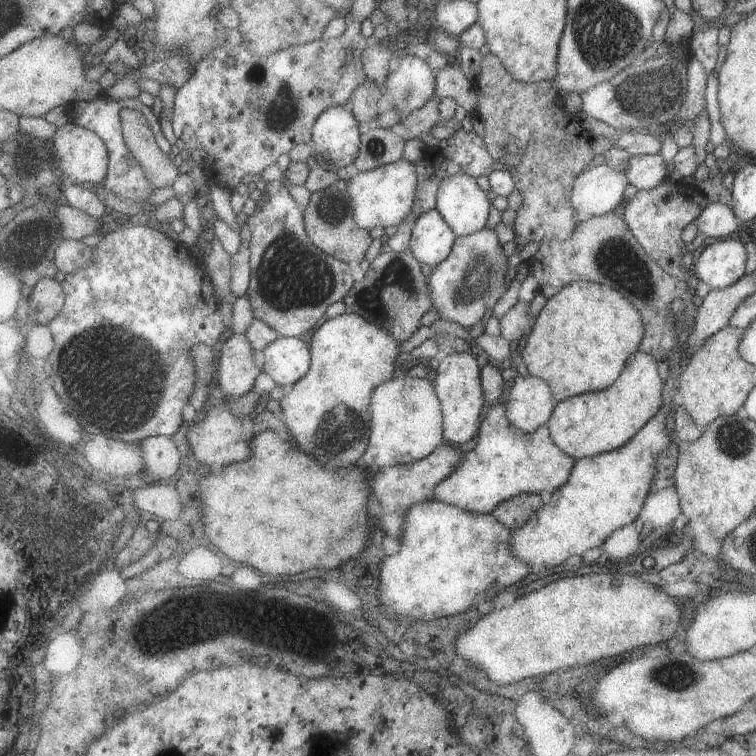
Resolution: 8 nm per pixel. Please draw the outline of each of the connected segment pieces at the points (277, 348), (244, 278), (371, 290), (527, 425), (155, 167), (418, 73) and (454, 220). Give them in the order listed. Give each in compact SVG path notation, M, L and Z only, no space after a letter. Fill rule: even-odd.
M279 337L264 351L264 372L286 390L293 388L312 365L310 344L299 337Z
M245 222L239 230L242 234L242 245L239 251L232 255L232 291L238 296L247 296L252 281L251 243L253 231Z
M386 247L365 274L360 275L344 301L347 313L357 313L367 320L386 326L399 342L409 340L419 330L421 318L434 306L428 276L421 272L421 261L413 251L407 249L398 253Z
M518 375L507 402L508 418L514 428L532 433L548 424L558 404L554 390L544 378Z
M123 109L121 115L126 143L144 168L154 189L173 187L181 172L179 167L175 166L172 154L159 148L147 118L135 109Z
M403 56L398 68L381 88L393 97L394 108L401 119L427 104L435 94L435 70L416 56Z
M459 173L441 181L436 208L457 236L462 237L489 224L493 204L474 176Z

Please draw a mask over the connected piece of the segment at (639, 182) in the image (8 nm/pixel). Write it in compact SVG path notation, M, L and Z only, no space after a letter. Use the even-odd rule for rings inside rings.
M659 154L630 155L623 166L623 172L626 174L629 184L637 189L649 190L670 176L665 165Z

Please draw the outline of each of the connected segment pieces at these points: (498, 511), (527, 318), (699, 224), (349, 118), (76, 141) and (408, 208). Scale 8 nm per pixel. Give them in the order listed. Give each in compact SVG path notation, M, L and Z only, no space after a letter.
M531 493L502 502L492 513L501 524L510 529L520 529L538 514L543 505L543 498L539 493Z
M519 300L511 307L499 321L501 324L501 336L517 343L525 334L531 336L536 319L529 312L529 303Z
M709 203L693 221L697 231L708 239L723 239L740 224L727 203Z
M339 105L328 108L318 118L314 126L314 140L312 145L316 153L316 159L329 165L334 162L340 167L355 164L362 146L362 134L359 132L359 121L351 107Z
M68 121L65 125L57 128L52 139L56 156L56 168L70 182L87 186L101 184L106 179L110 167L110 152L99 133Z
M405 159L373 169L372 171L359 172L349 180L347 192L354 202L355 220L364 228L373 231L375 227L400 225L413 210L418 195L419 175L418 168L413 162Z

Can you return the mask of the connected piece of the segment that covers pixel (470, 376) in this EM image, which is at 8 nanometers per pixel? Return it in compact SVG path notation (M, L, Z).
M453 353L439 357L434 363L431 376L435 390L442 400L444 412L445 441L453 445L465 444L473 436L479 436L483 418L489 404L482 385L482 368L479 368L477 355L472 353Z

